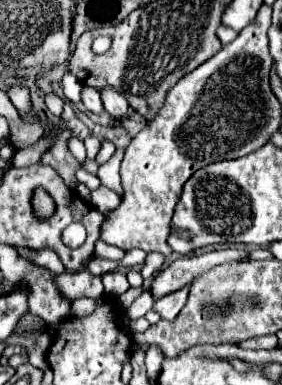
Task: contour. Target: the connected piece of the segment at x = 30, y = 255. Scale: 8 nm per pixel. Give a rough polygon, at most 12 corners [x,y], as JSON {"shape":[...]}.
{"shape":[[50,249],[18,253],[55,274],[66,272],[58,255]]}

